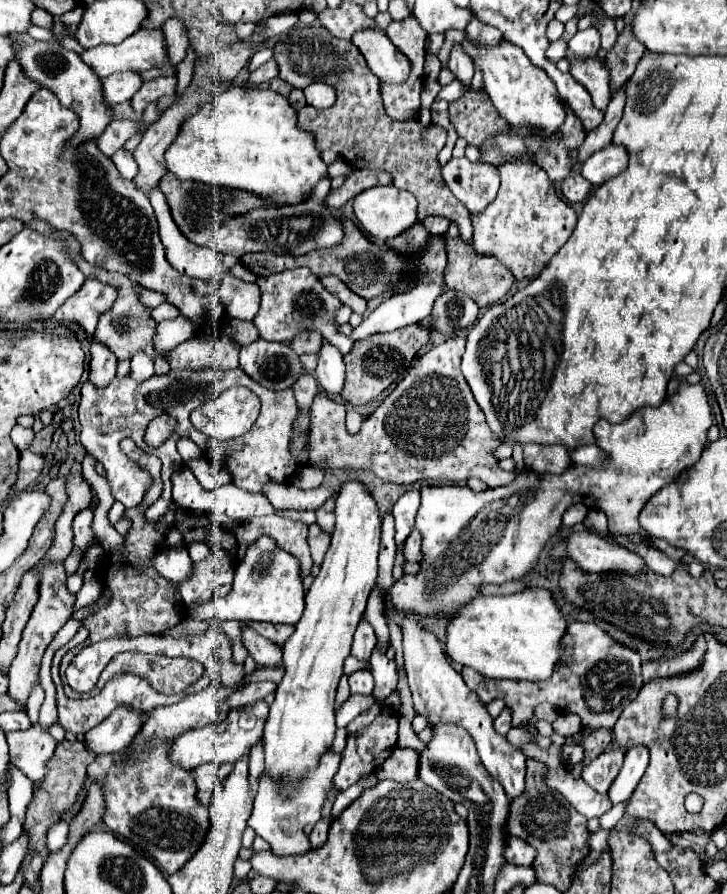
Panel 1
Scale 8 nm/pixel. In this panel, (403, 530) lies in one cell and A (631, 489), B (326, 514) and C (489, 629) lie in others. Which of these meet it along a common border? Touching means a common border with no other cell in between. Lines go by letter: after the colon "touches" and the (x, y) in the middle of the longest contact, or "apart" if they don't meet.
A: touches (417, 509)
B: apart
C: apart

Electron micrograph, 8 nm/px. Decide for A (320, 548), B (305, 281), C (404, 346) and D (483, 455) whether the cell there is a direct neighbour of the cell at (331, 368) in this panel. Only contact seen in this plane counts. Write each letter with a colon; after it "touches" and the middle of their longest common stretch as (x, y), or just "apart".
A: apart
B: touches (336, 347)
C: touches (345, 375)
D: touches (327, 395)

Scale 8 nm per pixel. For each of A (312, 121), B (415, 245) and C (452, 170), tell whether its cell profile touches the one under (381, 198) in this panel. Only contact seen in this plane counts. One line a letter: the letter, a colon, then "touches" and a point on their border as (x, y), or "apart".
A: touches (414, 197)
B: touches (402, 231)
C: apart

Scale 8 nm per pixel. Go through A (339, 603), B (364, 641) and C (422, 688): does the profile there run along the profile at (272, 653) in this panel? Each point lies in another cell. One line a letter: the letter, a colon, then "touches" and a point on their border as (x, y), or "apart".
A: touches (282, 655)
B: apart
C: apart

